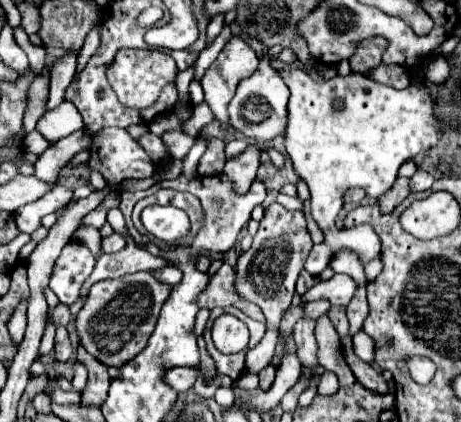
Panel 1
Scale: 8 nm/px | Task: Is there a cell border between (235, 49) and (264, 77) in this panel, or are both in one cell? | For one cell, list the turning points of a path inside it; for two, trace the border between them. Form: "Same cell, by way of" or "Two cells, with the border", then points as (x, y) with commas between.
Two cells, with the border (229, 127), (227, 106), (234, 98), (238, 85), (246, 77), (250, 77), (252, 73), (256, 72), (259, 60)

